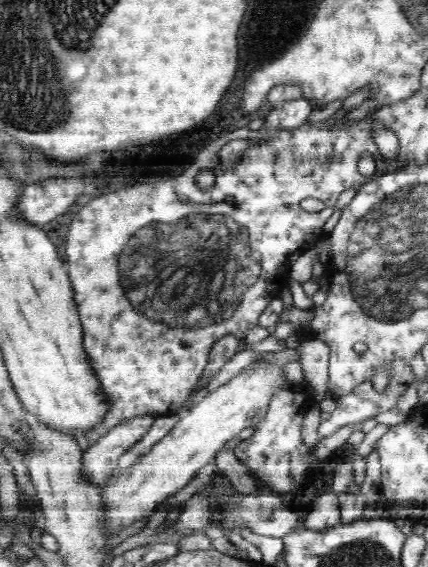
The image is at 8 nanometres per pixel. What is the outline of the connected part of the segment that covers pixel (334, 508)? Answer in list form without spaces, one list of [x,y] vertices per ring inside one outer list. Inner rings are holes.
[[[333,490],[328,491],[312,505],[312,512],[304,520],[304,528],[315,531],[330,529],[340,523],[340,516],[339,496]]]

